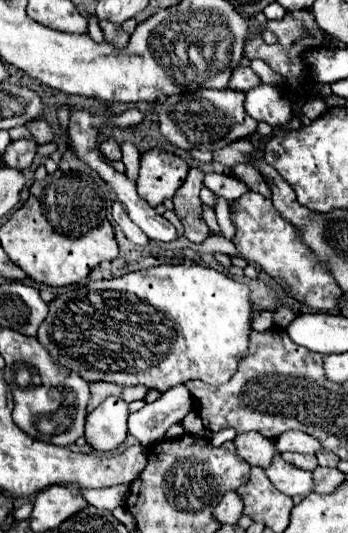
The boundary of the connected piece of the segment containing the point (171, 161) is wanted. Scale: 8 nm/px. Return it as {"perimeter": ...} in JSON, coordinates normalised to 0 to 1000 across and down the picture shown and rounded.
{"perimeter":[[[428,281],[405,293],[405,319],[394,334],[394,360],[440,390],[480,371],[497,371],[526,345],[543,311],[491,285]]]}

